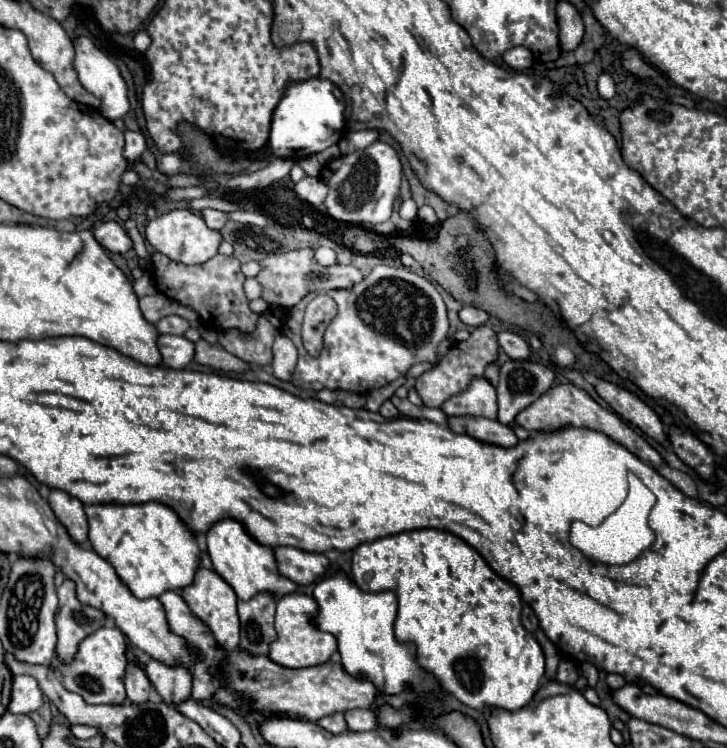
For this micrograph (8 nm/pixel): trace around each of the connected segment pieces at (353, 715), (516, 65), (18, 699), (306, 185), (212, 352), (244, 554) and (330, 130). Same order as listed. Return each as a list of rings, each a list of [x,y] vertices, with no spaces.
[[[363,708],[347,710],[347,712],[345,712],[345,722],[347,722],[347,728],[349,728],[349,730],[355,730],[355,732],[375,730],[375,728],[379,726],[375,714],[373,714],[371,710],[363,710]]]
[[[517,46],[517,48],[511,48],[503,54],[503,60],[513,68],[513,70],[527,70],[531,68],[533,64],[533,54],[529,48],[525,46]]]
[[[15,676],[11,688],[9,712],[13,714],[31,714],[43,706],[43,692],[39,682],[33,676]]]
[[[305,176],[303,180],[299,180],[295,184],[295,192],[301,200],[307,200],[309,204],[319,208],[323,204],[323,198],[327,196],[327,186],[323,186],[323,182],[319,178]]]
[[[199,340],[195,344],[195,348],[197,348],[195,360],[203,366],[209,366],[209,368],[215,368],[221,372],[237,372],[237,374],[251,370],[251,366],[247,362],[243,362],[235,354],[227,352],[221,344],[209,344],[207,340]]]
[[[225,518],[207,530],[207,554],[213,562],[213,570],[235,590],[239,600],[249,600],[265,590],[273,592],[275,596],[291,594],[297,590],[295,582],[287,582],[287,578],[279,578],[279,574],[275,574],[275,558],[271,558],[271,546],[259,544],[239,520]]]
[[[311,78],[307,82],[291,82],[273,114],[269,146],[279,158],[305,158],[337,144],[345,130],[345,98],[341,90],[327,80]]]

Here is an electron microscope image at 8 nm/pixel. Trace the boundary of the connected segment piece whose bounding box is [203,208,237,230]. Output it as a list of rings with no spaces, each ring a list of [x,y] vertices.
[[[205,208],[203,210],[203,220],[207,222],[209,228],[213,230],[221,230],[223,224],[229,220],[229,218],[237,218],[237,214],[227,214],[227,212],[219,212],[219,210],[211,210],[211,208]]]

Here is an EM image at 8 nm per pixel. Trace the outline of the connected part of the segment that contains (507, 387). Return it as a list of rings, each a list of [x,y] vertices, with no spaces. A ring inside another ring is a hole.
[[[507,360],[499,370],[497,384],[497,420],[511,424],[519,410],[527,408],[541,392],[553,386],[553,370],[539,362]]]

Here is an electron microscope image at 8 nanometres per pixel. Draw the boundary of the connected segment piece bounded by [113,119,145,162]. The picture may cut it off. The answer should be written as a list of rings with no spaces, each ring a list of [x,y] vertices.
[[[121,119],[115,120],[113,124],[124,132],[125,158],[127,158],[129,162],[135,162],[135,160],[141,156],[141,152],[145,150],[145,138],[143,138],[143,134],[141,134],[141,132],[129,132],[129,130],[124,127]]]

